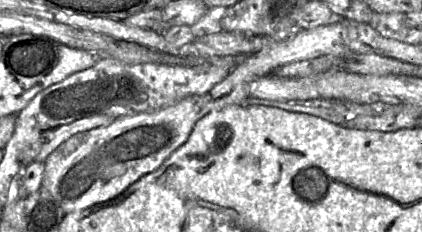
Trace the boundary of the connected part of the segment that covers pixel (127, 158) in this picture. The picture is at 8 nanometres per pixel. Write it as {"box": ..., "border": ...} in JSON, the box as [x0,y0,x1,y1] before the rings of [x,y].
{"box":[41,25,352,214],"border":[[[325,25],[311,32],[300,32],[274,43],[262,51],[247,56],[229,75],[217,83],[208,93],[188,96],[167,108],[115,119],[108,126],[78,133],[57,147],[44,161],[45,169],[41,190],[46,191],[62,208],[65,214],[80,211],[121,195],[131,184],[143,176],[156,171],[189,138],[195,124],[206,115],[231,105],[241,105],[249,98],[252,82],[274,73],[281,67],[313,60],[319,57],[333,59],[331,69],[340,67],[340,59],[352,54],[343,38],[343,30],[336,25]]]}

